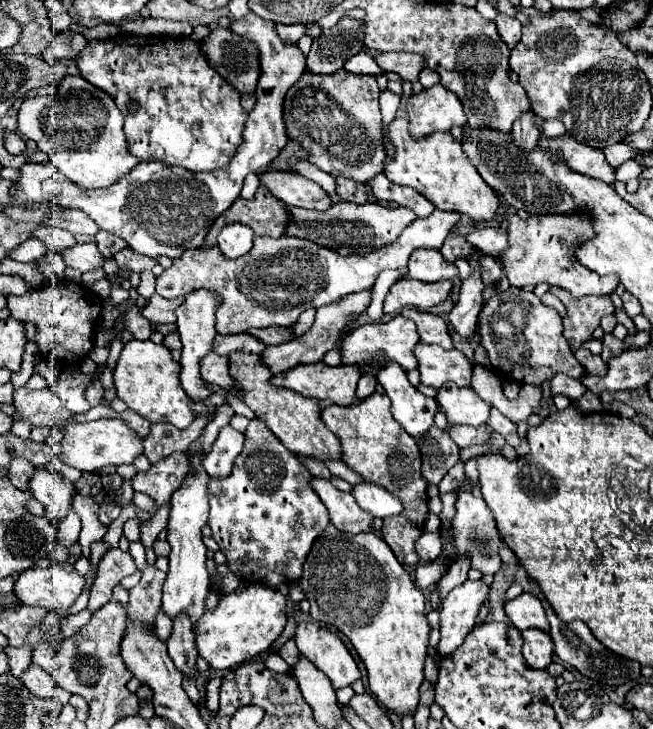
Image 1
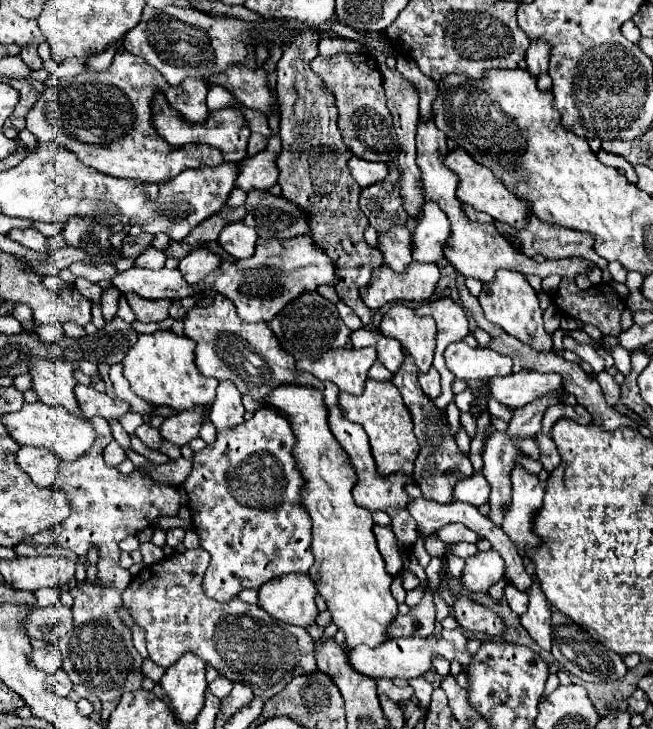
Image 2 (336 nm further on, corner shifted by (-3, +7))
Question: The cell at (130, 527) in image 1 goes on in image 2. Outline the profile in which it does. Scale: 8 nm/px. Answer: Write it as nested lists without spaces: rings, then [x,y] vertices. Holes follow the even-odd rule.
[[[145,542],[145,544],[141,544],[141,554],[143,554],[143,562],[149,566],[149,564],[157,564],[157,562],[161,562],[163,558],[165,558],[165,552],[163,552],[163,548],[159,548],[159,546],[155,546],[153,542]]]

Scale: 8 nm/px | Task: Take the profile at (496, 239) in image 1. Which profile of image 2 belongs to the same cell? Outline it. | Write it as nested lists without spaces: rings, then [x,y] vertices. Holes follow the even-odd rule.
[[[427,202],[423,206],[423,218],[411,236],[411,256],[417,262],[439,262],[443,260],[443,244],[449,238],[451,226],[445,212]]]

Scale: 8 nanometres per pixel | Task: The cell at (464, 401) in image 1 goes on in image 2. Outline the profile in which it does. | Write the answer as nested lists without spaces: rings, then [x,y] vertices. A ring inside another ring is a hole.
[[[513,372],[503,378],[493,378],[493,398],[503,402],[507,408],[523,408],[535,398],[555,392],[563,386],[559,374],[541,374],[541,372]]]

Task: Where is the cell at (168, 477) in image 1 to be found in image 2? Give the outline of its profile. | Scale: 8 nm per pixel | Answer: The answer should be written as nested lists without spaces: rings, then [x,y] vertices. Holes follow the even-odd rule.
[[[199,404],[199,408],[193,408],[187,412],[173,412],[169,418],[165,418],[163,426],[159,428],[163,438],[177,446],[191,442],[193,438],[199,436],[201,424],[205,420],[205,410],[207,406]]]

